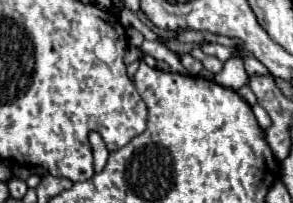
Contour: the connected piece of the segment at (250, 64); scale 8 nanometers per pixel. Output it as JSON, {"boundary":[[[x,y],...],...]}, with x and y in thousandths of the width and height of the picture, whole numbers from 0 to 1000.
{"boundary":[[[863,276],[836,286],[836,345],[850,374],[863,374],[863,365],[884,365],[884,374],[918,365],[918,345],[911,345],[911,335],[877,296],[877,286],[863,286]]]}

